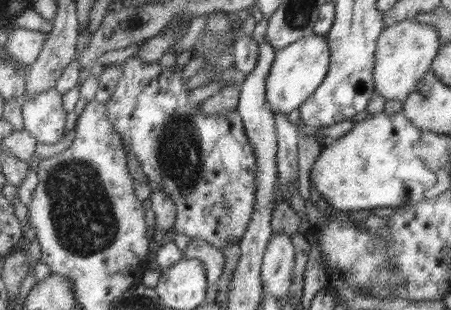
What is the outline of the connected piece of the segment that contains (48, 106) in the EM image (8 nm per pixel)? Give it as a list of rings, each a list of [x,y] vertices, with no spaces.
[[[55,89],[26,98],[22,104],[24,129],[37,143],[54,144],[62,140],[67,134],[68,115],[64,111],[62,95]]]

